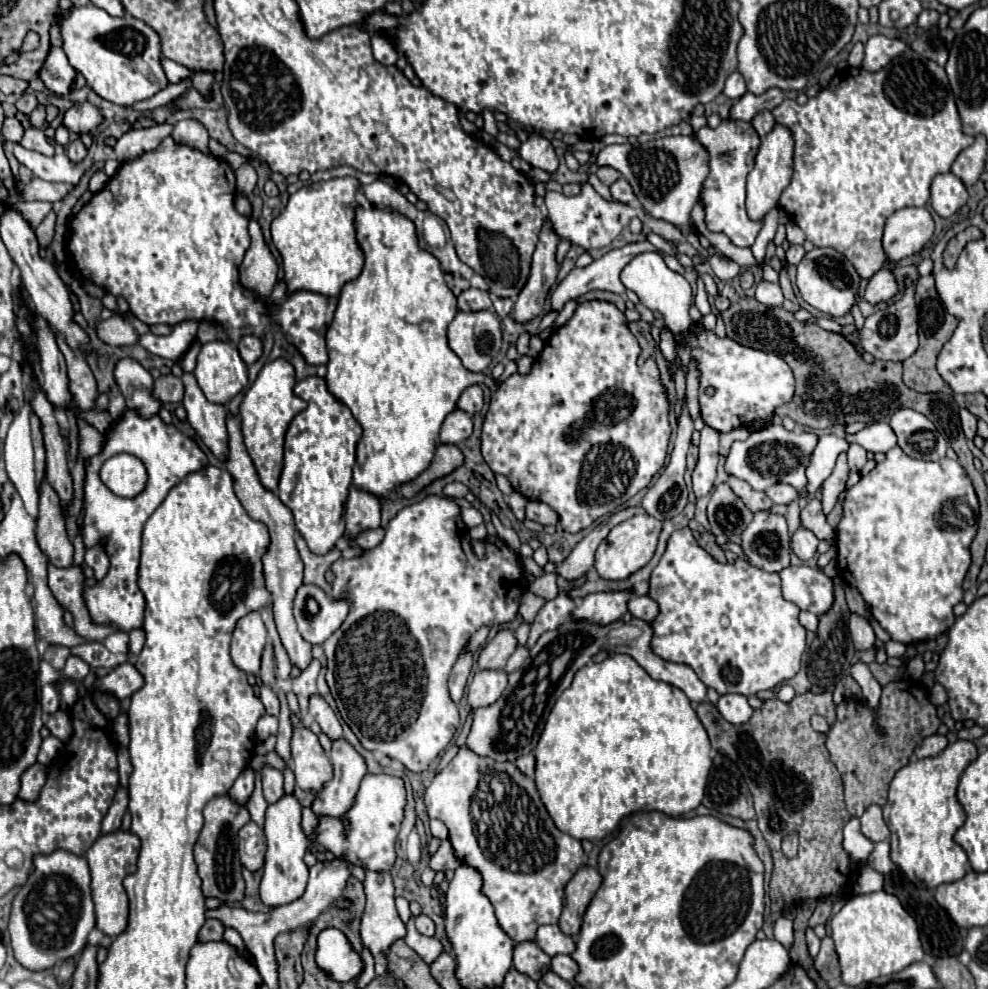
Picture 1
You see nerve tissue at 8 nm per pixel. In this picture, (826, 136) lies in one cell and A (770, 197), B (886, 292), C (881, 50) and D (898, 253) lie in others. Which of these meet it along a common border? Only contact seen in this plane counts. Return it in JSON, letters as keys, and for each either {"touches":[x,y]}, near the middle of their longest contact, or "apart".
{"A":{"touches":[792,159]},"B":{"touches":[877,271]},"C":{"touches":[884,66]},"D":{"touches":[884,228]}}

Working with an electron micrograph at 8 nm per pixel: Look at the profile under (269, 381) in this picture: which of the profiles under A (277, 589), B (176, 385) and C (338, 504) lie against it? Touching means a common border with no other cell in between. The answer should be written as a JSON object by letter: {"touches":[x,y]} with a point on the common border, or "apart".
{"A":{"touches":[251,458]},"B":"apart","C":{"touches":[286,430]}}

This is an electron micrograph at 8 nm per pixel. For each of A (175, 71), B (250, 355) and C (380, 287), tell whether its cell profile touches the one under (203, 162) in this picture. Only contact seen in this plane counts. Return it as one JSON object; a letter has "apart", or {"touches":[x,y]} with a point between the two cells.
{"A":"apart","B":{"touches":[248,334]},"C":{"touches":[327,331]}}

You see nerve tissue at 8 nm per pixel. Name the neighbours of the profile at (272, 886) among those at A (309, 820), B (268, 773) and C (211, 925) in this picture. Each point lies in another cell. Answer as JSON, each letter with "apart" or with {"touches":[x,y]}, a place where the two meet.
{"A":{"touches":[301,825]},"B":{"touches":[277,799]},"C":"apart"}

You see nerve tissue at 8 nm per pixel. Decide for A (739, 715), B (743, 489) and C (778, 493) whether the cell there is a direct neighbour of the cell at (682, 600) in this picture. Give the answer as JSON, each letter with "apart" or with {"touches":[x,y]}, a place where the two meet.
{"A":{"touches":[734,692]},"B":"apart","C":"apart"}

